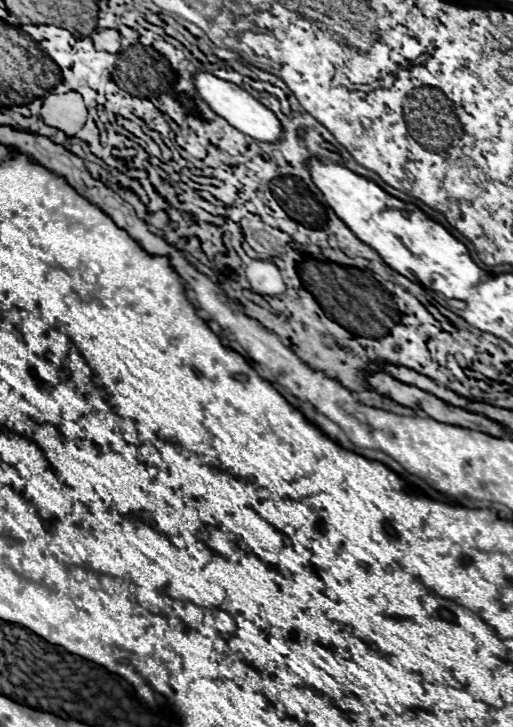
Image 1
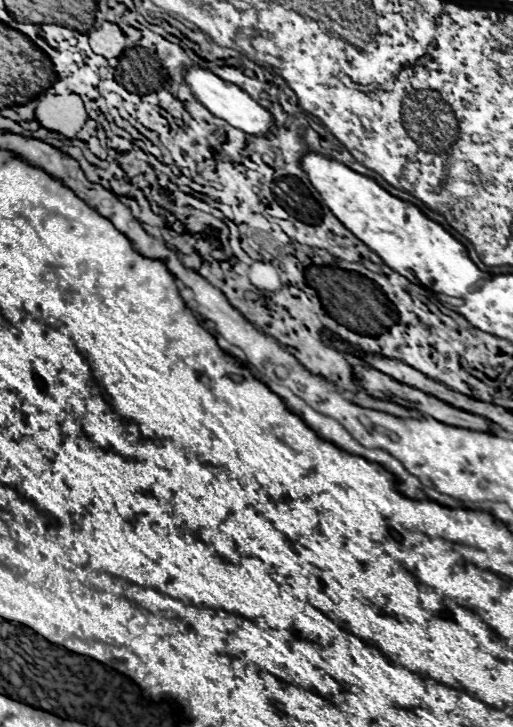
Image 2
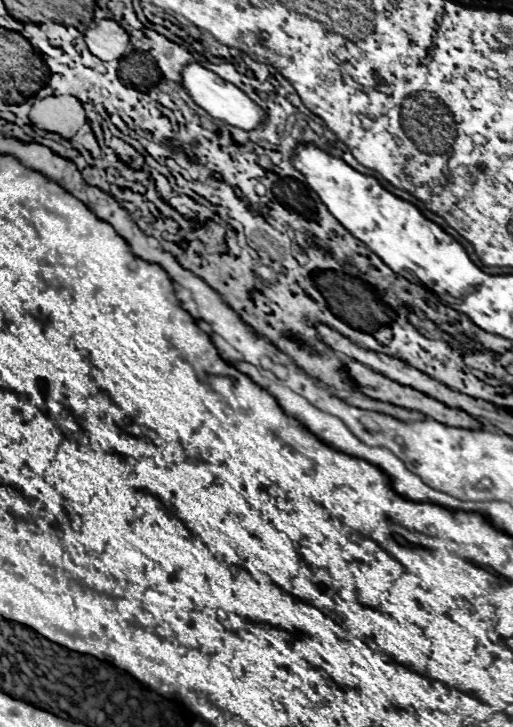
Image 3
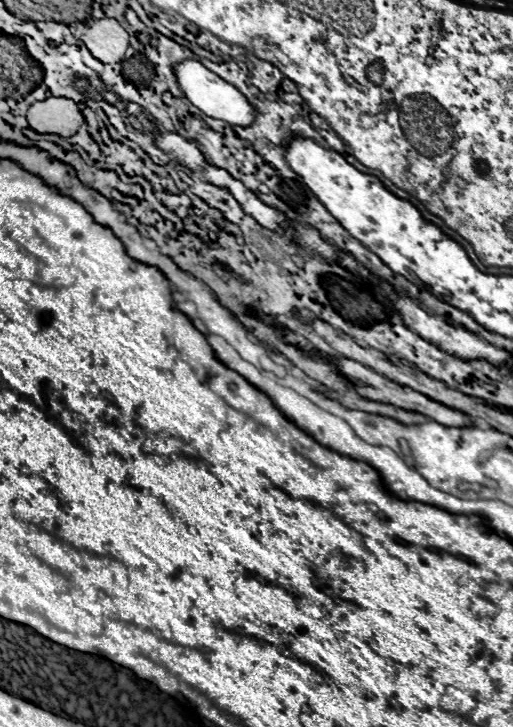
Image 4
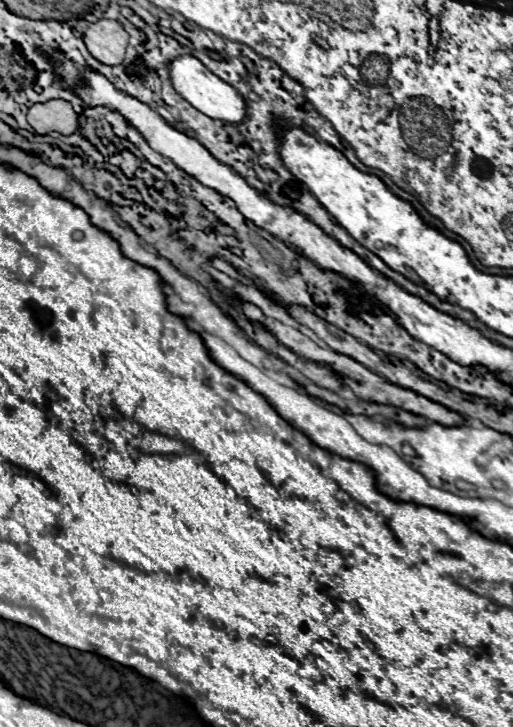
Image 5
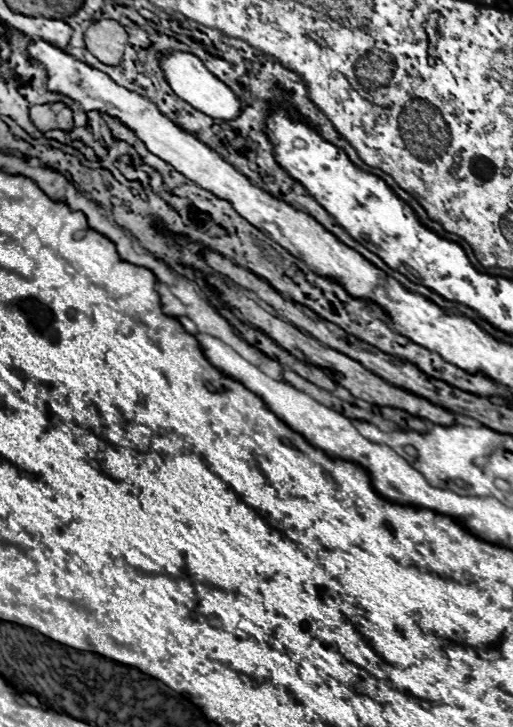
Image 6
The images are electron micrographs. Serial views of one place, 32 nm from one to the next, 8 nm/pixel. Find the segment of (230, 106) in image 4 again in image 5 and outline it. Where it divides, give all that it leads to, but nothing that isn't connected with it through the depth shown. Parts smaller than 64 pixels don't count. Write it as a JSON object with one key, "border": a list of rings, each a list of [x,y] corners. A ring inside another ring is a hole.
{"border":[[[182,56],[170,64],[170,76],[174,88],[182,94],[184,100],[188,100],[194,108],[204,112],[210,118],[224,120],[224,122],[242,122],[246,118],[246,102],[244,98],[224,80],[220,80],[216,74],[212,74],[198,58],[194,56]]]}

